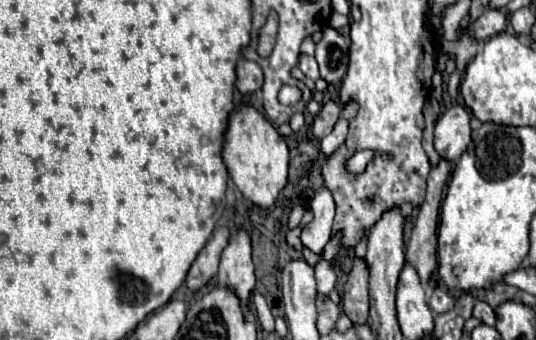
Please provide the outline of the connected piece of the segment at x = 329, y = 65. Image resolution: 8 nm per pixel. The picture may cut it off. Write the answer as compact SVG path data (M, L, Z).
M325 28L321 42L315 48L315 58L319 52L321 78L329 84L339 84L347 72L349 62L349 42L335 30Z

